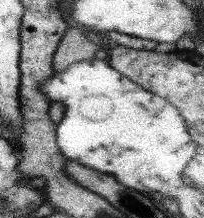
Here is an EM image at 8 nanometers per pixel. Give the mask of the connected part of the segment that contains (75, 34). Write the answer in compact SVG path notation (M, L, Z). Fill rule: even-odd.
M68 28L61 37L57 50L53 53L52 68L55 71L62 71L71 63L93 59L97 48L99 46L91 44L87 38L83 37L81 29Z

